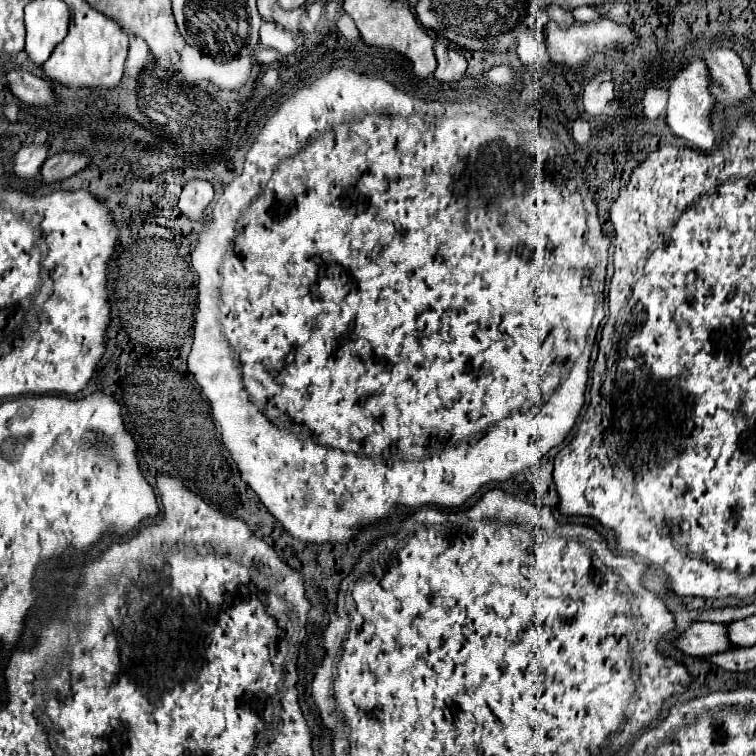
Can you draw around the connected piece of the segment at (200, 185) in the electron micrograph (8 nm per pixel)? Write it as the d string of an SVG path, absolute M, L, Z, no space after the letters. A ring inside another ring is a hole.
M189 180L183 186L181 198L179 198L179 208L191 220L203 222L203 218L207 218L205 208L209 206L211 200L213 200L211 182L207 182L207 180Z

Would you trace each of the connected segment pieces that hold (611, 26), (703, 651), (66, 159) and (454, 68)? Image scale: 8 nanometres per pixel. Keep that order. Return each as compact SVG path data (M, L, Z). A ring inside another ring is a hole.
M543 12L538 16L537 23L543 28L543 40L545 40L545 46L547 46L547 52L551 56L551 60L559 62L559 64L567 64L571 68L583 66L585 60L589 60L597 52L615 50L615 48L625 50L625 48L633 46L633 42L635 42L635 32L633 30L629 30L627 26L615 24L613 20L607 20L607 18L591 20L587 24L575 22L569 28L561 28L557 22L545 20L545 13Z
M695 622L673 640L673 648L685 656L711 656L733 648L727 638L727 624Z
M57 152L51 158L47 158L47 162L41 168L41 180L45 184L55 182L55 180L63 180L73 176L75 172L83 170L89 164L89 156L81 154L81 152Z
M437 42L435 56L437 56L437 70L433 74L435 74L437 80L457 82L465 74L467 60L459 52L447 48L443 42Z

